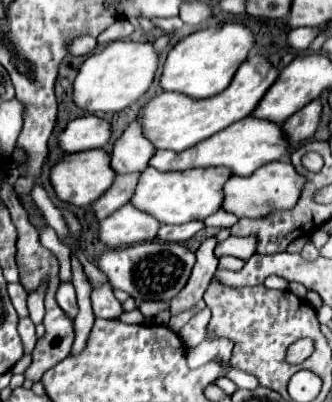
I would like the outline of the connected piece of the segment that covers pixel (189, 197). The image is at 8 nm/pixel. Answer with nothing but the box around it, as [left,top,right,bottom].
[132,167,232,225]

